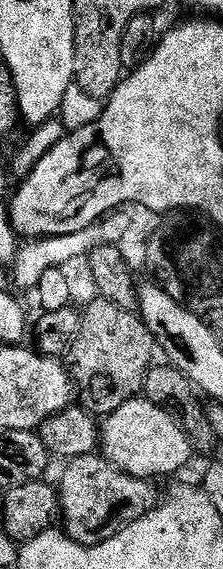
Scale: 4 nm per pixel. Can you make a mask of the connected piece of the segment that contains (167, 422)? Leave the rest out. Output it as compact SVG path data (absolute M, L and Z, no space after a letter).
M141 395L122 403L118 411L103 418L100 431L102 455L114 467L135 477L157 479L168 477L188 465L194 450L188 433L162 407L150 403Z

